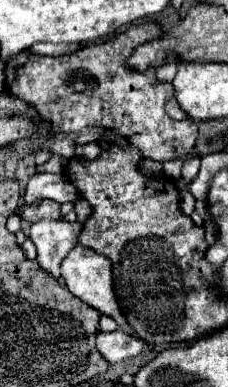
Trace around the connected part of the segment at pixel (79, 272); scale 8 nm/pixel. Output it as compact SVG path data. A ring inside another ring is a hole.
M75 245L69 255L65 257L63 265L61 265L61 275L67 283L67 289L79 297L81 301L85 301L87 305L91 305L93 309L97 309L103 315L109 315L111 319L117 321L119 329L125 333L135 335L135 331L131 329L131 325L127 325L127 319L121 315L119 303L115 301L115 291L113 291L113 277L111 277L111 261L107 261L107 257L93 253L91 249L85 249L81 245Z

